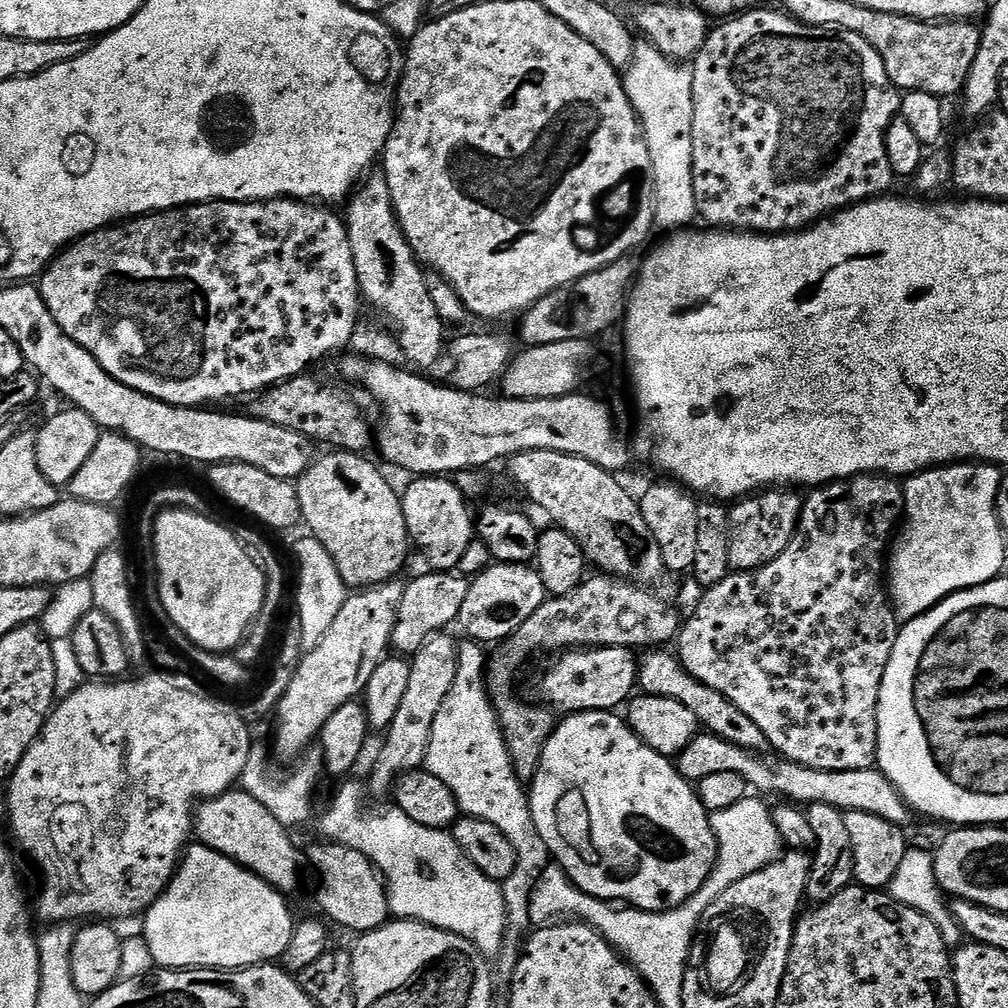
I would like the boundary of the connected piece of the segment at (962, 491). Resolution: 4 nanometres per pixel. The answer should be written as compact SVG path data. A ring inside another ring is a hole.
M957 462L916 472L903 481L904 514L886 560L886 587L892 608L907 622L941 604L948 596L997 579L1004 568L1004 544L996 503L1002 472L995 464Z

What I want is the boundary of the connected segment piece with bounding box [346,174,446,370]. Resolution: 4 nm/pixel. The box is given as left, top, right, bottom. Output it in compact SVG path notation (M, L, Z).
M383 174L371 176L351 193L346 204L350 250L354 254L354 270L358 274L360 291L363 299L367 303L369 300L378 311L385 312L389 322L396 327L392 328L402 349L406 350L409 365L428 370L424 368L434 367L439 360L441 363L446 352L444 320L436 309L435 298L428 293L425 269L412 253L408 239L400 229L386 178Z

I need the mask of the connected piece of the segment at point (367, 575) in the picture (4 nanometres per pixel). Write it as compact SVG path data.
M343 450L329 451L329 456L313 459L312 465L299 477L296 489L303 523L308 523L307 531L316 537L334 560L334 566L342 582L349 589L375 588L387 580L399 577L400 567L408 556L410 537L404 506L399 491L392 489L392 484L371 464L364 454Z

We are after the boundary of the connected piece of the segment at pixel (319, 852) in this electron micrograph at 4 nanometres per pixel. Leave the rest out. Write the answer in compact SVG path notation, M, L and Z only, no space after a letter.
M320 842L324 844L312 844L306 852L306 872L312 875L312 892L316 895L316 904L336 924L349 928L355 934L373 932L383 924L389 923L388 893L381 877L377 875L371 864L355 852L353 848L347 848L345 844L335 842Z

